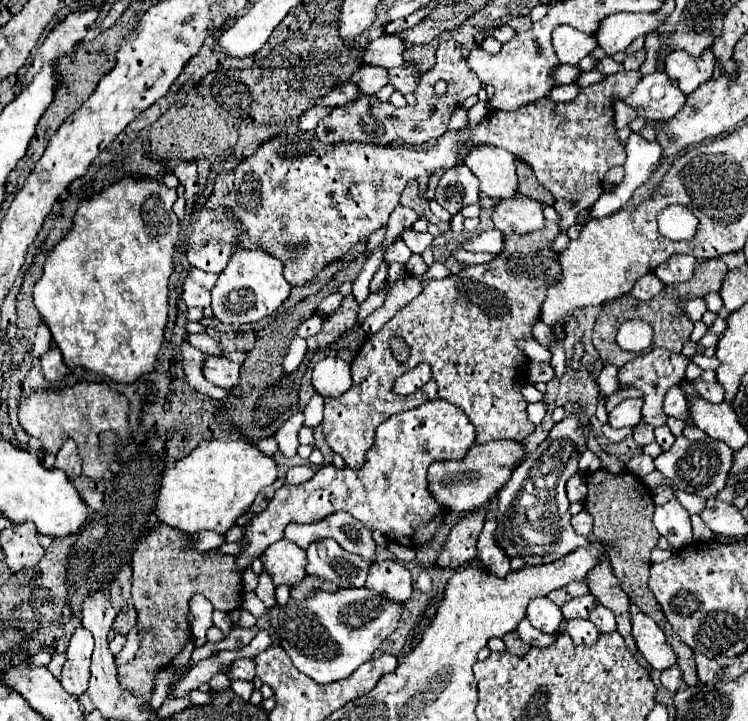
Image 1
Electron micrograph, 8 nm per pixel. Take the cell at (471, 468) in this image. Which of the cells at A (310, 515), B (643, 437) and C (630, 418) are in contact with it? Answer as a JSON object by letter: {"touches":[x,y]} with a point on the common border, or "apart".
{"A":{"touches":[427,479]},"B":"apart","C":"apart"}

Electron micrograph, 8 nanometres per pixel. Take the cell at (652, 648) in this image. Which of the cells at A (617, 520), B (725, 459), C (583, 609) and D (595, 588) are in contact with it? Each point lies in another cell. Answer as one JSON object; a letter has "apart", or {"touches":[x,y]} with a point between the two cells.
{"A":{"touches":[663,634]},"B":"apart","C":"apart","D":{"touches":[632,634]}}

